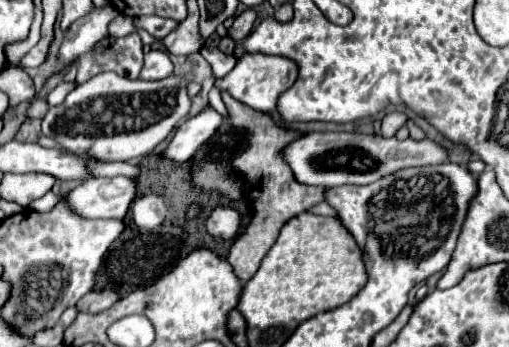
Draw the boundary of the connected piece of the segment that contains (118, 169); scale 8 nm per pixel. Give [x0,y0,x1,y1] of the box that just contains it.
[89,162,140,179]

